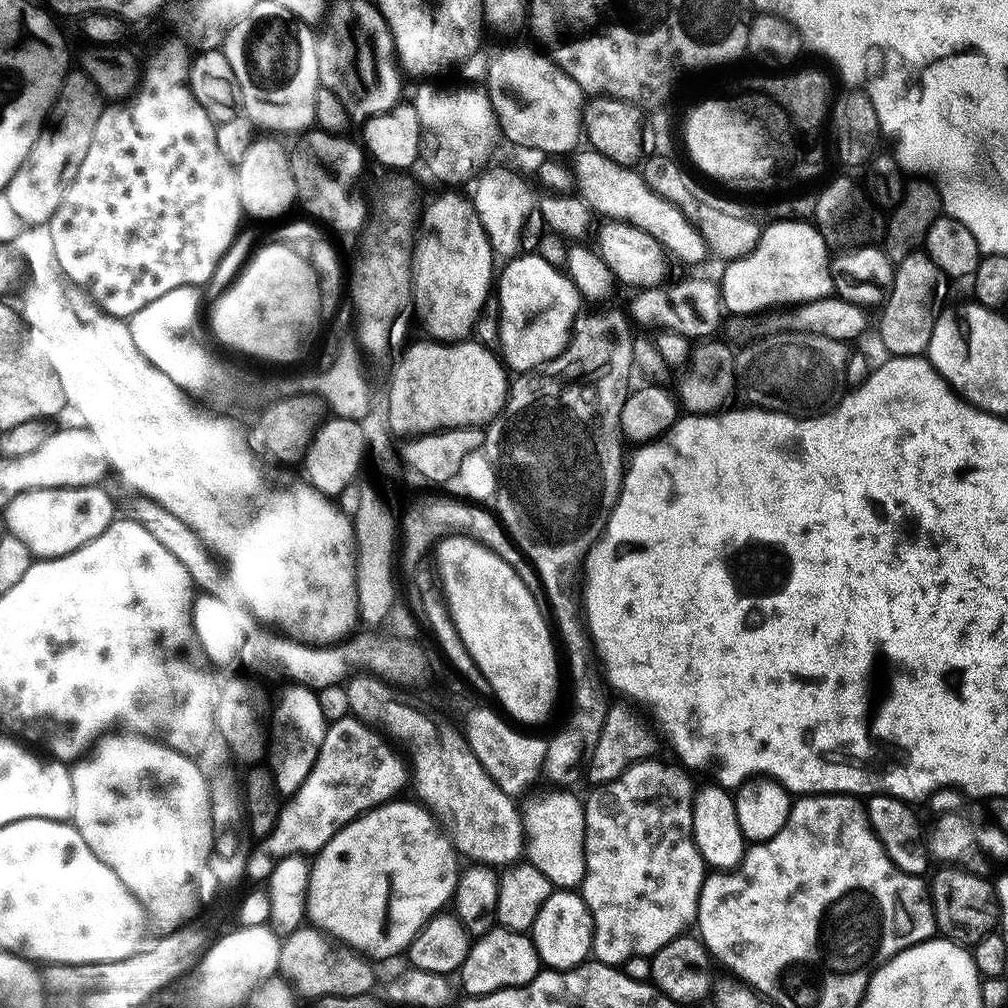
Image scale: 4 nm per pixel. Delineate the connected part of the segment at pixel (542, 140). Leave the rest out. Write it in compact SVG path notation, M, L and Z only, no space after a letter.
M504 48L488 64L486 91L496 114L503 139L524 148L572 148L582 140L586 94L562 71L551 56L532 48Z

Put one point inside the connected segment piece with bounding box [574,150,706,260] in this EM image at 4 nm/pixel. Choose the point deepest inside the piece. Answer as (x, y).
(616, 191)

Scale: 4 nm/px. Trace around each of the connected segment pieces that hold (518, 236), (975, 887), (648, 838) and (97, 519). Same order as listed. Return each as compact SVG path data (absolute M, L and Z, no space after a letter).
M495 164L480 172L473 188L472 201L491 240L493 253L503 258L517 255L521 251L520 244L526 224L536 208L535 194L533 196L525 180L514 171Z
M940 866L936 873L931 873L932 880L928 884L928 895L932 897L932 909L936 919L936 931L945 940L955 940L957 944L971 946L976 944L988 932L997 927L1000 911L996 906L996 893L993 885L984 881L983 875L969 872L959 866Z
M656 759L632 764L609 784L597 787L584 804L586 874L582 895L592 915L591 955L604 964L620 966L631 956L651 958L666 942L685 935L696 922L706 875L706 865L694 838L697 789L692 788L693 777L679 763L663 764Z
M91 484L77 488L43 488L26 490L15 496L2 510L7 531L14 538L22 538L33 557L53 560L70 554L86 542L98 538L112 524L117 515L112 496L104 486Z

